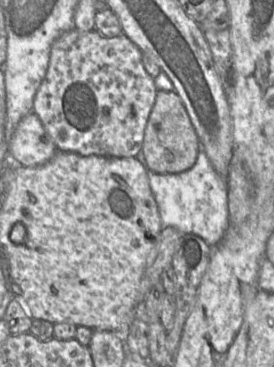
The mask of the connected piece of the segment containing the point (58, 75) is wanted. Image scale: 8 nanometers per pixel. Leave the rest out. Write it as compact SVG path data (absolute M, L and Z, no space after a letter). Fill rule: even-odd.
M75 28L60 35L52 44L49 65L45 78L39 86L33 102L33 110L57 150L77 153L81 156L97 155L103 157L128 158L135 157L142 149L145 128L155 103L157 88L154 79L146 72L142 64L142 52L124 34L116 37L105 37L97 30L79 31Z

